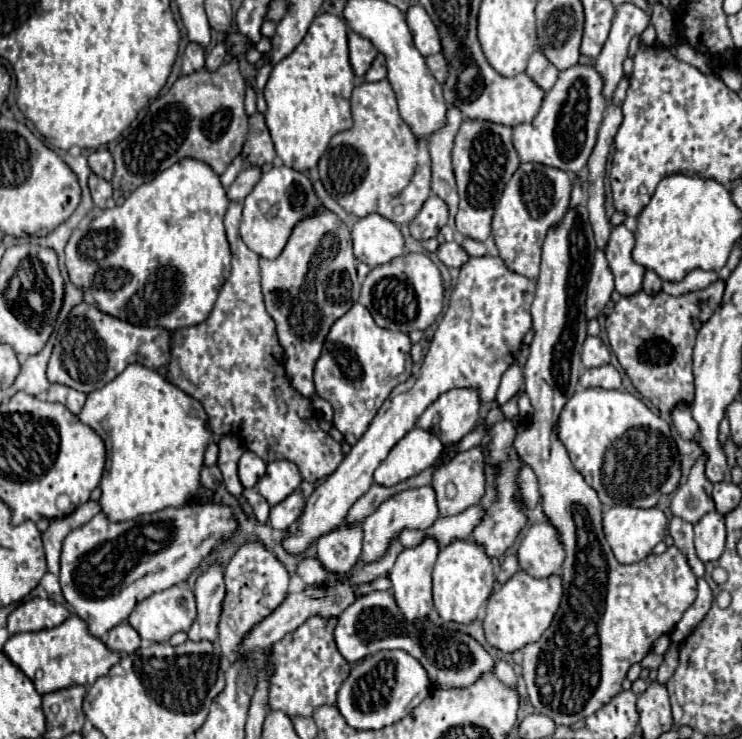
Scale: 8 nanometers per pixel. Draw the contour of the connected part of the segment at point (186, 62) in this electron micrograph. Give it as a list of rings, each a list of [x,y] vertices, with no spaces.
[[[187,44],[185,54],[183,54],[183,76],[189,76],[197,70],[201,70],[205,64],[205,50],[199,44]]]

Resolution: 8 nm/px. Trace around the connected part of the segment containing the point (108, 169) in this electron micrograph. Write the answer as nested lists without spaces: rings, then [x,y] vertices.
[[[109,150],[91,152],[87,156],[87,160],[89,160],[89,168],[91,168],[93,174],[97,174],[103,180],[111,180],[111,176],[113,176],[113,158],[111,158]]]

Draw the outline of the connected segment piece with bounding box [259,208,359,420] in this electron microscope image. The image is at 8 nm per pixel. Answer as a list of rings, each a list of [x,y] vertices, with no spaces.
[[[321,208],[317,216],[295,226],[285,250],[275,260],[259,260],[261,290],[269,316],[277,324],[279,344],[285,350],[285,372],[297,392],[309,396],[325,420],[333,418],[327,400],[315,394],[313,370],[323,352],[323,342],[337,318],[347,314],[359,300],[359,282],[355,270],[353,244],[347,226],[329,210]]]

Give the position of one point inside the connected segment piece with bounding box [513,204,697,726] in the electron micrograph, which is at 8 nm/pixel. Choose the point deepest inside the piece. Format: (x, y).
(611, 614)

